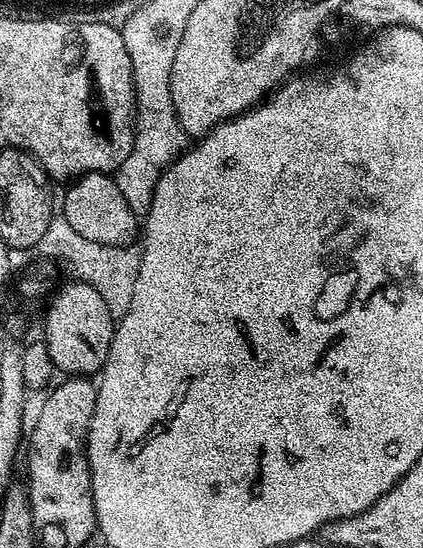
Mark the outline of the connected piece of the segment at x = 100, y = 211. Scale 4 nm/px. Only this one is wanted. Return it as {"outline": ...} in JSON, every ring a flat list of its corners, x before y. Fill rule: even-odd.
{"outline":[[86,173,77,178,62,201,61,218,65,228,90,242,110,246,133,246,140,235,140,217,122,195,113,176,104,173]]}

